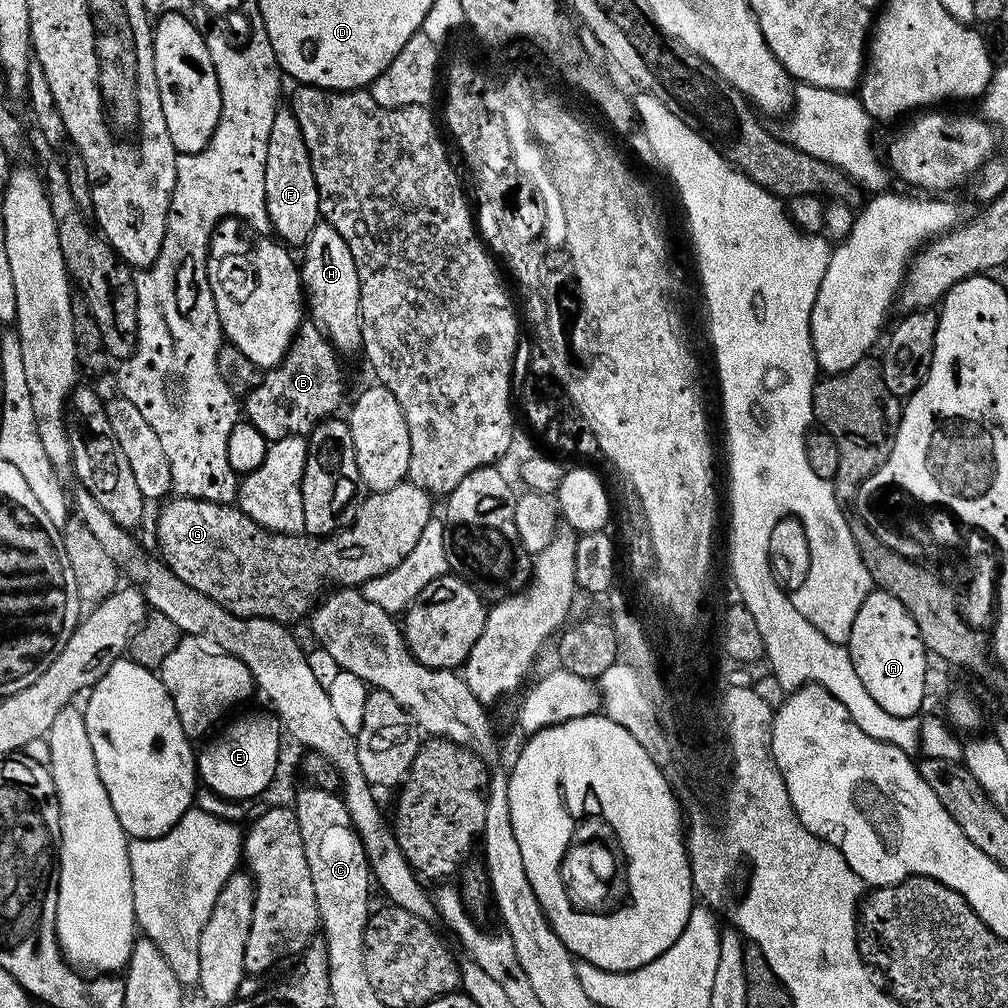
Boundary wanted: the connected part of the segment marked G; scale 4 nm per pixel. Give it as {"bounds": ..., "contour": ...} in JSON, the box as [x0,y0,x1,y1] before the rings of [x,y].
{"bounds":[156,482,434,626],"contour":[[[405,482],[365,497],[364,501],[359,501],[360,509],[359,504],[355,509],[357,512],[352,524],[345,523],[331,536],[318,537],[307,534],[287,536],[285,532],[269,530],[255,524],[240,507],[232,504],[176,496],[161,510],[156,520],[156,544],[160,547],[158,556],[175,576],[186,582],[186,586],[194,586],[198,594],[206,594],[206,598],[218,602],[218,606],[235,616],[275,620],[277,624],[292,626],[303,621],[316,608],[317,597],[328,588],[327,584],[363,586],[394,570],[394,566],[398,566],[398,562],[402,562],[402,558],[418,546],[422,530],[426,530],[434,518],[433,497],[417,484]]]}

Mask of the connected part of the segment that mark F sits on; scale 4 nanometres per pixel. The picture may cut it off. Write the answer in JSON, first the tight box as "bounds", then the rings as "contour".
{"bounds":[266,106,322,246],"contour":[[[288,106],[277,107],[274,126],[270,126],[270,142],[266,146],[266,210],[271,231],[276,231],[275,235],[288,246],[307,244],[310,234],[322,220],[318,186],[302,138],[302,126],[298,126],[298,118],[294,118]]]}

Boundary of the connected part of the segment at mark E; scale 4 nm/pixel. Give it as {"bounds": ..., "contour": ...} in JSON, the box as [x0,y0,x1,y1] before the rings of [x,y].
{"bounds":[196,711,282,801],"contour":[[[271,711],[238,717],[217,740],[209,739],[209,744],[199,749],[196,758],[199,783],[203,787],[205,784],[216,798],[255,801],[271,786],[276,776],[276,767],[280,764],[280,736],[282,725]]]}

